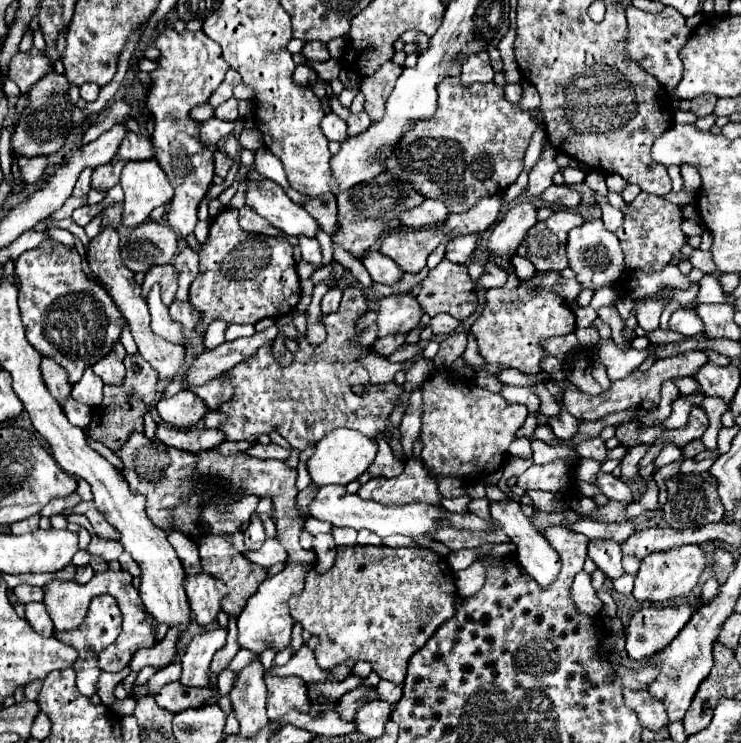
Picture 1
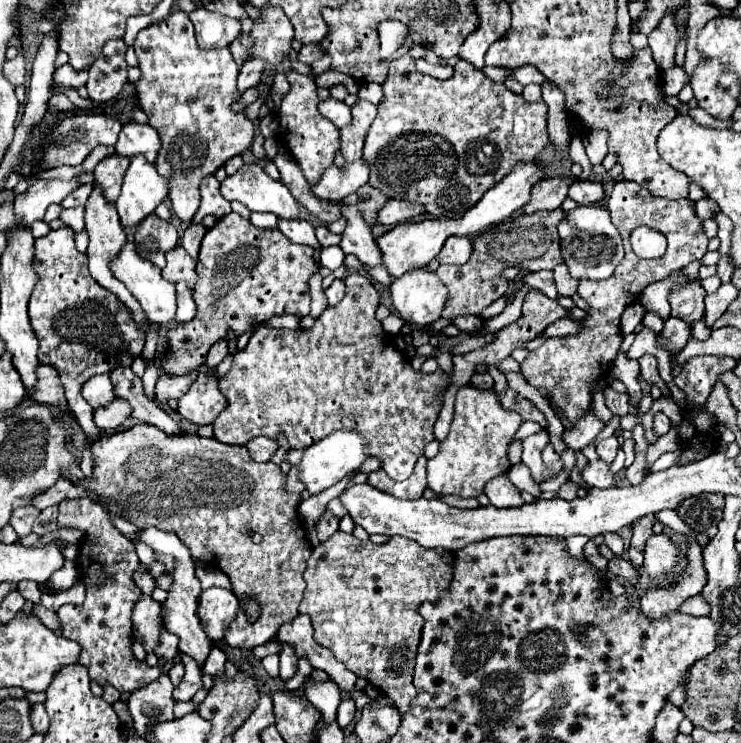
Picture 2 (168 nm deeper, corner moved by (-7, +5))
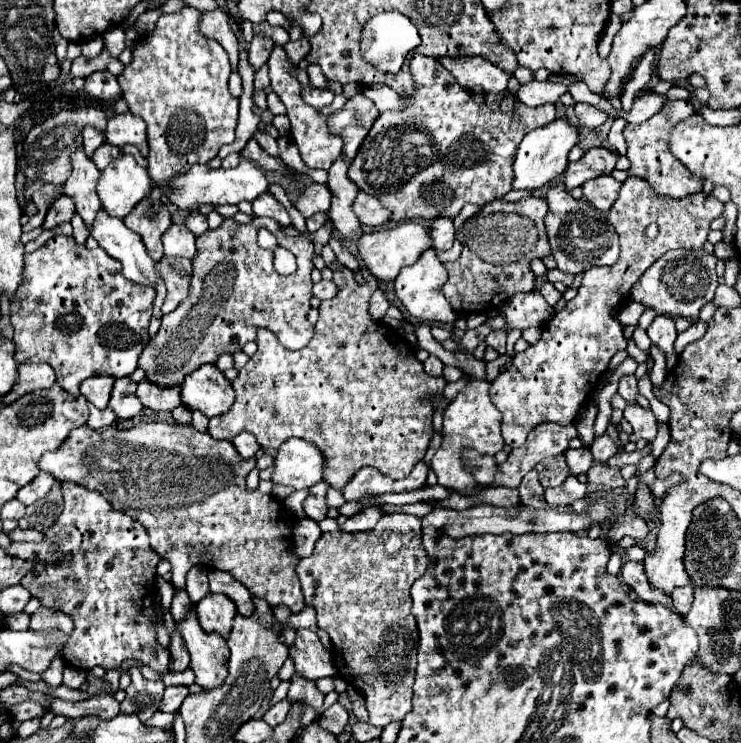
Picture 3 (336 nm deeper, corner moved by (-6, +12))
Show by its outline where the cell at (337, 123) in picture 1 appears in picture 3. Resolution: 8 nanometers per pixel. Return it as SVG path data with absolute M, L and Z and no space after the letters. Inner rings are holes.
M302 88L302 96L304 100L314 106L316 110L322 110L322 108L328 108L334 100L334 92L330 90L320 90L320 88Z

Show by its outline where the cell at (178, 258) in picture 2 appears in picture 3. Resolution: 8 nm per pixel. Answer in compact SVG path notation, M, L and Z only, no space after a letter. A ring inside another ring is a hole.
M172 224L164 236L164 256L168 258L188 258L194 260L196 256L196 246L194 246L194 234L184 226L184 224Z

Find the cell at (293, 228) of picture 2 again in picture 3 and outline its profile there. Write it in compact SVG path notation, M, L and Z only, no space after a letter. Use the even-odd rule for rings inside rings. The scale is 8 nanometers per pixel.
M266 192L266 196L258 196L258 200L252 202L252 208L254 208L254 216L268 216L280 222L282 226L292 226L290 214L270 192Z

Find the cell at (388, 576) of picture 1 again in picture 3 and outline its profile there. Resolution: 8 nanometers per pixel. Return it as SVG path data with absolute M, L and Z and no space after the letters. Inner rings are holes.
M384 514L372 530L366 532L324 532L308 558L298 562L298 576L308 606L320 614L318 626L332 640L332 660L338 676L356 686L366 698L370 724L386 726L402 720L412 710L412 684L416 668L418 628L410 612L410 586L418 580L434 558L422 546L420 520L412 514Z

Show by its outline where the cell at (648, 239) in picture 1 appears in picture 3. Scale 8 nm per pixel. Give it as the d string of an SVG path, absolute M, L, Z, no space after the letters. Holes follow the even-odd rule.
M628 176L618 192L618 198L614 206L608 210L606 220L616 228L620 236L620 260L618 264L610 268L590 268L582 276L582 284L578 288L578 296L570 300L562 312L556 312L554 318L542 328L542 336L536 344L532 344L528 350L518 352L512 358L512 364L504 374L500 374L492 386L490 386L490 398L492 404L502 412L502 436L504 442L512 448L520 448L526 442L528 432L542 424L542 422L556 422L556 424L574 424L578 418L578 412L582 404L588 400L596 384L600 382L602 374L608 370L610 358L626 348L626 338L622 332L620 322L614 318L614 310L622 306L626 300L630 300L630 288L636 284L636 280L658 260L664 252L674 248L686 248L686 250L700 250L706 242L706 236L710 232L710 222L722 214L724 204L718 202L714 196L698 192L694 196L686 196L682 200L658 196L650 184L638 176ZM648 224L658 224L658 242L648 242L644 236L644 228Z

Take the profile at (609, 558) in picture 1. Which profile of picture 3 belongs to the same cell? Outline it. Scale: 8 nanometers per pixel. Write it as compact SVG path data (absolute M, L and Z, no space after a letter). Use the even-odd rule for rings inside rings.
M628 560L628 562L622 566L622 578L624 578L624 582L626 582L642 600L672 608L670 596L666 596L666 594L662 594L662 592L654 592L654 588L650 588L650 584L646 584L644 562Z

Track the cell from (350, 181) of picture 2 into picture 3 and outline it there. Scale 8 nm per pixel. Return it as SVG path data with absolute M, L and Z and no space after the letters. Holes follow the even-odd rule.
M310 184L306 186L306 190L300 194L300 198L296 200L296 208L300 210L300 214L304 218L310 218L316 212L328 212L330 208L330 200L332 200L332 192L328 188L328 184Z

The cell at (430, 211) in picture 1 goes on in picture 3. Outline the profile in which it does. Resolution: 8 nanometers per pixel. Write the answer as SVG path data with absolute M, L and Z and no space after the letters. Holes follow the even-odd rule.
M358 192L354 200L354 212L366 226L382 226L390 222L392 212L376 198L366 192Z

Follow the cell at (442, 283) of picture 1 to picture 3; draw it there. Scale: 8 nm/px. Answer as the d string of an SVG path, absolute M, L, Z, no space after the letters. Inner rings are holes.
M528 196L518 202L494 200L474 214L460 230L462 254L454 262L446 262L448 282L442 292L456 312L482 312L498 308L514 292L530 292L535 275L530 269L534 258L550 256L550 244L544 228L548 204L544 198Z

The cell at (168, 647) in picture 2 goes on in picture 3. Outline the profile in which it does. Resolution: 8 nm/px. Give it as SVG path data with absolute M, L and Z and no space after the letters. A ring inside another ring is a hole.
M144 422L128 430L110 426L100 432L84 424L74 430L58 450L46 452L38 464L40 470L50 472L60 482L76 482L86 490L100 492L114 510L138 520L150 536L152 550L172 564L170 572L176 592L184 590L186 572L194 564L204 564L230 572L270 606L284 604L292 614L304 608L304 594L296 574L300 558L296 556L292 540L294 520L276 498L254 498L256 490L248 490L246 476L256 466L256 458L242 458L230 440L216 440L210 438L208 432L202 434L192 426L168 422Z

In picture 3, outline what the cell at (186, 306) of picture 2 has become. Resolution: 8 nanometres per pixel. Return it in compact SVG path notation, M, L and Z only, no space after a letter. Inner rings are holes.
M162 258L158 262L158 270L162 272L164 284L168 288L168 296L164 300L162 314L168 314L188 296L192 262L190 260L166 260L166 258Z

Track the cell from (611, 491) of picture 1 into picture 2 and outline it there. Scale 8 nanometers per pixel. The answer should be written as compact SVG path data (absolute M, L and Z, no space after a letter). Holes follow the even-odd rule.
M597 459L593 463L587 463L585 469L581 471L581 477L591 487L599 487L599 489L615 487L615 479L609 471L609 463L603 463L601 459Z

